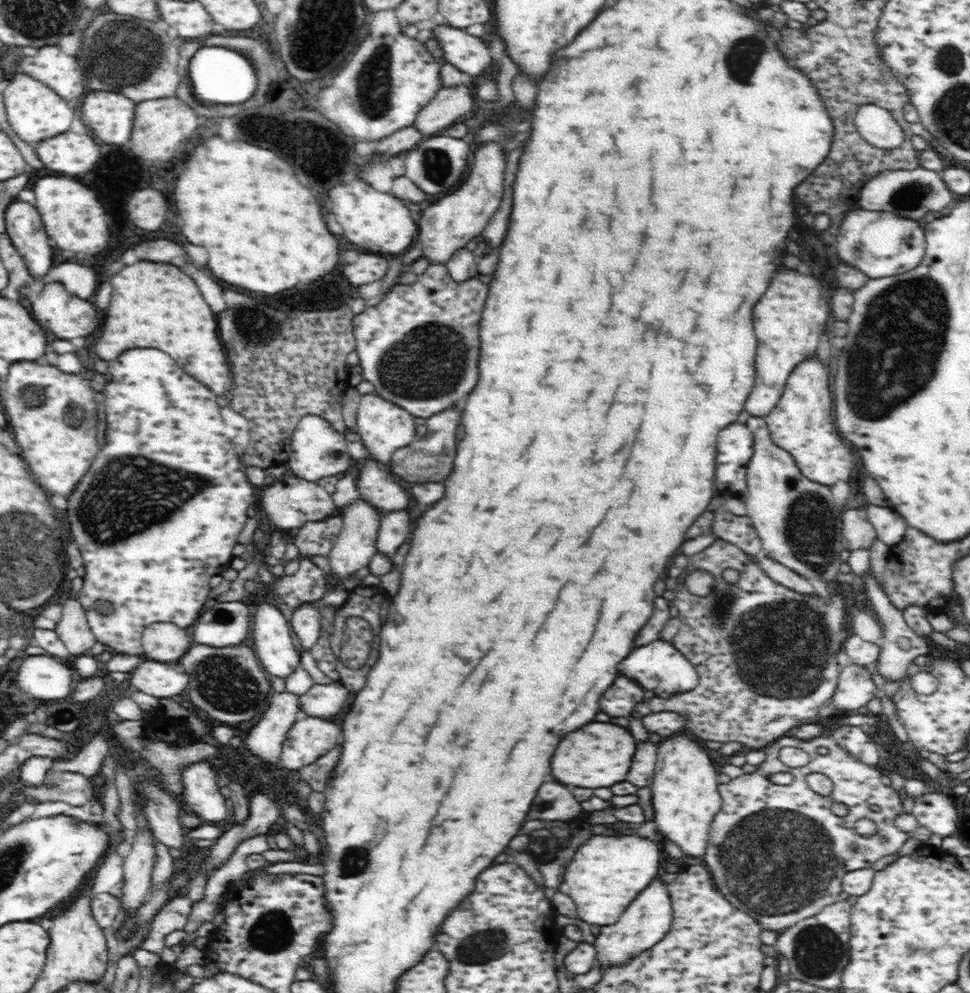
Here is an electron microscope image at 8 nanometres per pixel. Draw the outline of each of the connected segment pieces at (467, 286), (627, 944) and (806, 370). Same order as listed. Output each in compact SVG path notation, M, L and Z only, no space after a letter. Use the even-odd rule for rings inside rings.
M430 265L426 272L416 276L413 284L401 284L397 282L386 294L386 300L378 302L375 306L362 308L360 314L356 313L353 316L353 333L355 336L355 350L359 356L359 368L362 368L361 376L368 382L374 385L376 395L380 395L382 398L401 406L404 410L407 410L413 417L430 418L438 412L444 412L444 410L454 407L456 402L460 398L467 398L468 392L473 390L474 385L479 379L479 368L478 368L478 350L480 350L480 340L478 340L478 322L480 322L481 314L485 306L486 296L488 296L488 286L477 277L471 277L470 280L456 281L452 280L449 271L445 265ZM434 380L448 380L448 384L428 384L434 382Z
M652 880L622 913L618 923L602 927L600 936L595 937L593 948L602 972L610 966L624 965L640 953L653 948L672 928L672 919L673 905L670 902L669 886L666 888L660 880Z
M816 358L798 364L788 378L780 402L763 419L774 444L790 452L804 477L814 483L834 487L839 481L850 481L854 462L850 448L844 446L834 426L834 402L828 378L828 370Z

